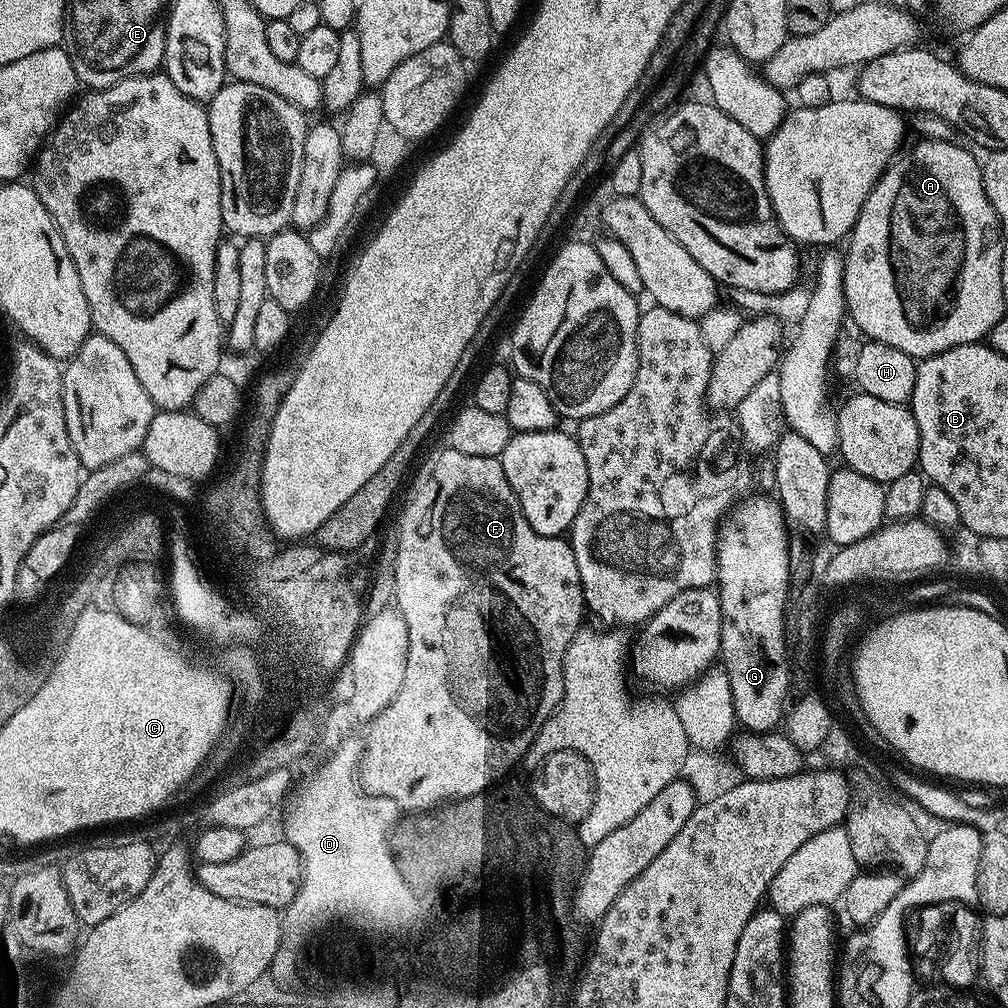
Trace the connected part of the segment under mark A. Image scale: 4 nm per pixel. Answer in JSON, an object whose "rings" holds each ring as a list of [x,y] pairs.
{"rings":[[[920,140],[909,152],[901,151],[888,165],[874,190],[870,190],[860,216],[851,230],[844,258],[846,312],[850,320],[865,332],[868,340],[877,340],[886,346],[894,346],[894,350],[902,350],[902,354],[923,358],[945,352],[954,346],[983,341],[992,327],[1006,314],[1006,297],[1002,294],[1002,254],[1006,251],[1006,238],[1000,233],[1000,219],[994,206],[990,206],[990,198],[986,198],[980,165],[978,156],[976,160],[975,154],[967,152],[960,144],[951,144],[948,140]]]}

